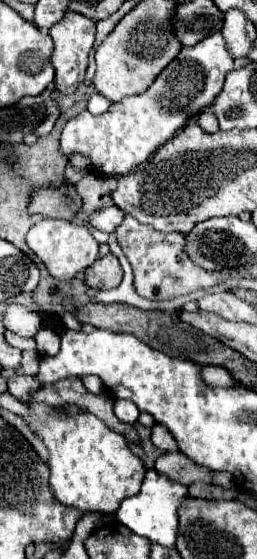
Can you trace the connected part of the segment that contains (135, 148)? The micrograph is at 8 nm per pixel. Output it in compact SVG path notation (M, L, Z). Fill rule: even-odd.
M215 32L213 36L203 38L199 44L183 48L145 92L111 104L111 108L99 116L93 116L85 110L71 118L61 134L63 154L67 158L73 154L89 158L91 168L97 174L129 174L159 146L183 130L191 116L201 114L213 104L229 70L233 70L233 56L227 50L221 32Z

